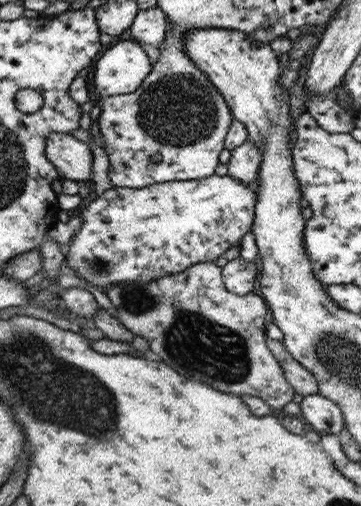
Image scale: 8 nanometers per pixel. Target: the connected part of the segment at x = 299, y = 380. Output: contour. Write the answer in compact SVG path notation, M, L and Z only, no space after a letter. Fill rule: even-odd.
M267 336L267 347L277 358L283 369L286 380L299 395L318 393L318 383L314 374L304 367L287 351L283 341L277 341Z

